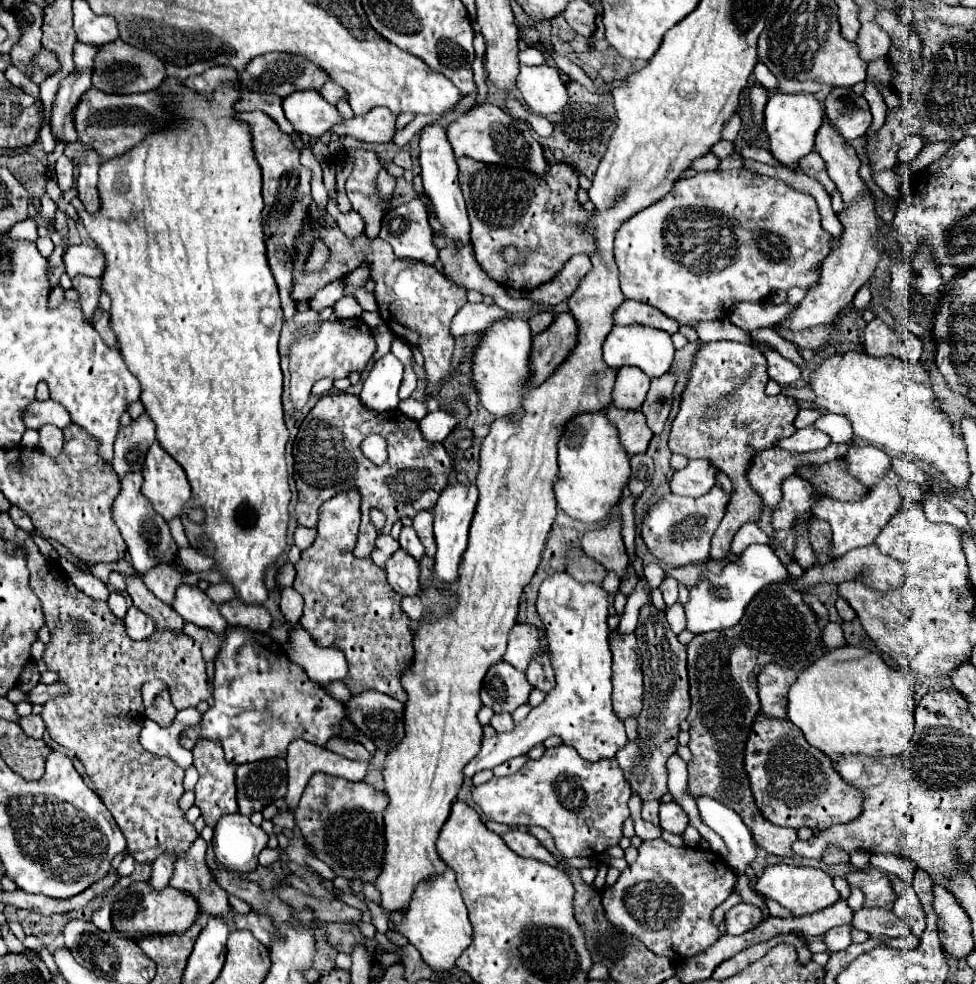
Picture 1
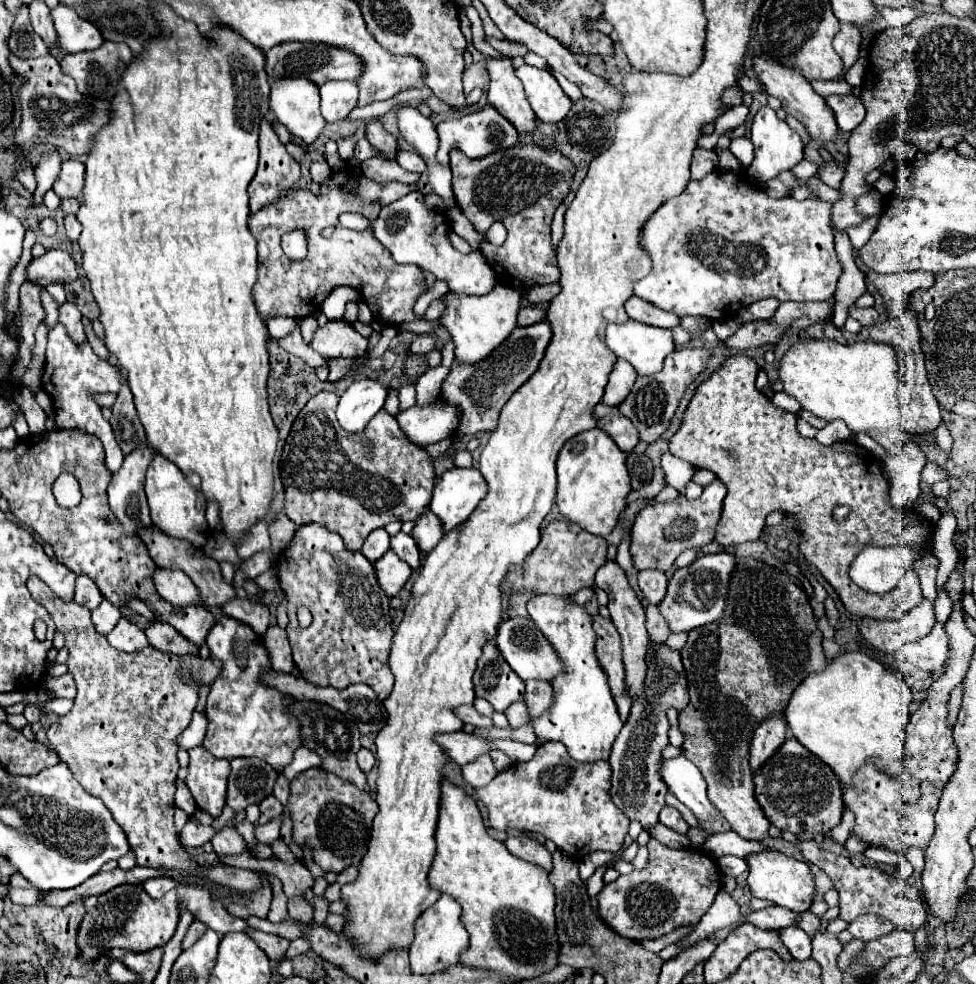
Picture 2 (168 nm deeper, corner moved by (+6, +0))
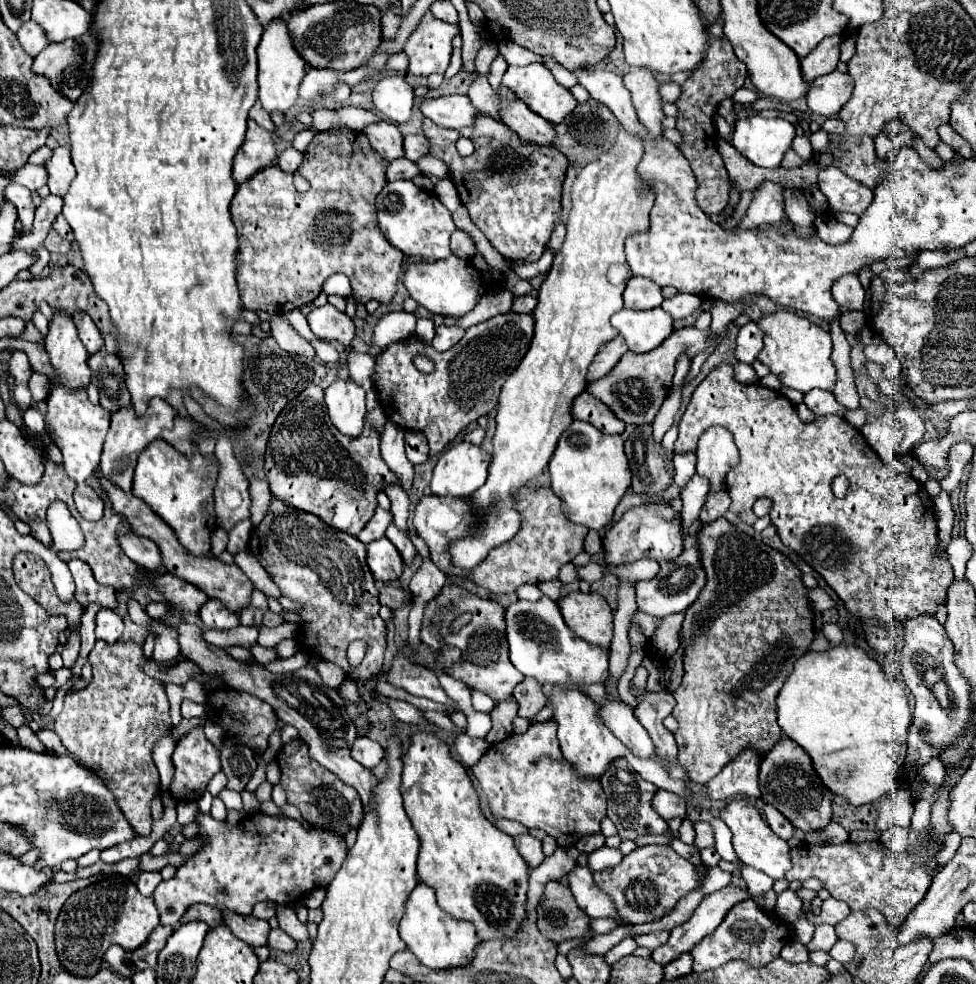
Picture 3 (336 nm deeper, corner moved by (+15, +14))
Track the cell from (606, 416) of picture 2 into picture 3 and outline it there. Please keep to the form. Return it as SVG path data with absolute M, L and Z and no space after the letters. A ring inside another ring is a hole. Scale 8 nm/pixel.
M581 393L579 397L573 399L573 419L587 421L595 425L599 431L611 435L611 433L623 433L625 423L621 423L601 401L597 401L589 393Z

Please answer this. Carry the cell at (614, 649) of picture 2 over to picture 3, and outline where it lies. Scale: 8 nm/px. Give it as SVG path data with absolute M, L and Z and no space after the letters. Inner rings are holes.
M573 591L559 599L559 609L567 627L581 639L609 645L613 637L613 611L599 593Z

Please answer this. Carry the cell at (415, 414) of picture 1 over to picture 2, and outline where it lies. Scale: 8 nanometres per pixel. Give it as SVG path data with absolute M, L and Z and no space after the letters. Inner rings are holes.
M434 367L434 369L428 369L416 383L416 405L418 407L428 407L432 405L434 401L440 399L440 387L442 387L442 381L446 379L448 375L448 369L446 367Z

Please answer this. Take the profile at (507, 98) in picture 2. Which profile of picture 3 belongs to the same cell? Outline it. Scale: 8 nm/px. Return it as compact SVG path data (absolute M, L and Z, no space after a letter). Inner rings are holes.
M499 89L501 95L501 117L507 123L511 131L515 131L521 139L527 143L539 145L539 147L551 147L555 129L543 117L531 113L527 105L513 99L507 89Z

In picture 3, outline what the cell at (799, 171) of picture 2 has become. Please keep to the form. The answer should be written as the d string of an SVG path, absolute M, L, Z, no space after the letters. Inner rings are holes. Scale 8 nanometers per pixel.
M797 189L785 191L785 213L787 213L787 219L795 225L795 233L801 239L809 239L809 237L817 235L815 213L807 205L807 199L801 191L797 191Z

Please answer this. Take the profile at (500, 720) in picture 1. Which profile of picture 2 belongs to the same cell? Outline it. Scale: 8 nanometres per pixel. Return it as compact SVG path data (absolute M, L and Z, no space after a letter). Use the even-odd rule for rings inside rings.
M470 705L470 707L460 707L460 709L458 709L458 717L460 717L464 723L470 723L470 725L474 725L474 727L482 727L482 729L492 729L492 727L494 727L492 717L480 715L472 705Z

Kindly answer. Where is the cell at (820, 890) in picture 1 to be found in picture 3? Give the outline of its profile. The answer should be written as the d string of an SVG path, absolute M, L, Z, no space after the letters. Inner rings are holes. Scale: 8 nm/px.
M735 799L729 801L723 809L721 809L721 819L727 823L727 827L733 831L733 849L737 853L737 857L749 865L755 867L763 873L767 873L769 877L777 879L785 879L785 873L791 869L791 857L789 857L789 845L787 841L783 841L781 837L777 837L771 827L765 823L765 819L759 815L757 807L753 803L749 803L747 799Z

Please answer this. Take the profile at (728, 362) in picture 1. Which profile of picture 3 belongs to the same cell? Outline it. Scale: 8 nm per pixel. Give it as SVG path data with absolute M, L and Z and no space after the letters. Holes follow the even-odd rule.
M731 365L717 367L695 389L679 423L675 453L695 451L701 433L713 425L727 427L739 449L739 463L727 473L725 483L733 499L731 511L741 515L751 511L759 497L773 499L771 521L781 541L799 553L827 581L839 599L845 601L849 613L859 619L877 619L881 623L937 613L937 605L945 601L947 587L953 581L953 567L947 557L937 553L933 501L911 473L897 473L889 467L863 441L857 427L849 425L843 417L817 417L813 423L803 423L797 417L795 405L785 395L763 385L743 385L735 381ZM837 475L849 479L849 489L843 499L837 499L831 491L831 483Z

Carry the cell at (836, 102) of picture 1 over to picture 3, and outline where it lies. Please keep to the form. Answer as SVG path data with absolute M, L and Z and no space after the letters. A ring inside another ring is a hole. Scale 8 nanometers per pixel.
M835 69L833 73L821 75L811 83L809 93L805 95L805 101L813 113L833 117L849 101L851 93L853 93L851 75Z

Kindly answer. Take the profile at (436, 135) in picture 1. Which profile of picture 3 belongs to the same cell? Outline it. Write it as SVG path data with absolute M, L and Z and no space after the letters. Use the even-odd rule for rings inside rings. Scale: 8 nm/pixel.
M385 75L373 89L377 111L395 123L407 123L413 107L413 87L401 75Z

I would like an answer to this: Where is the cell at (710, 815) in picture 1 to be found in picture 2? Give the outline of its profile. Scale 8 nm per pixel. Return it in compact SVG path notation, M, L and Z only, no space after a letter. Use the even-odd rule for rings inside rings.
M684 755L676 759L662 759L662 779L668 789L694 813L702 825L716 821L718 809L706 795L706 783L698 767Z

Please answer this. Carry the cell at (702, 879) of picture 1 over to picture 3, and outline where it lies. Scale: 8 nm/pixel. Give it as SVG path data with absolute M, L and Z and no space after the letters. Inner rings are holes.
M669 845L639 847L629 853L621 865L613 867L611 871L593 873L593 877L595 883L613 897L623 921L631 925L641 925L665 917L677 905L677 901L693 891L699 883L699 875L695 873L693 865L679 857Z

